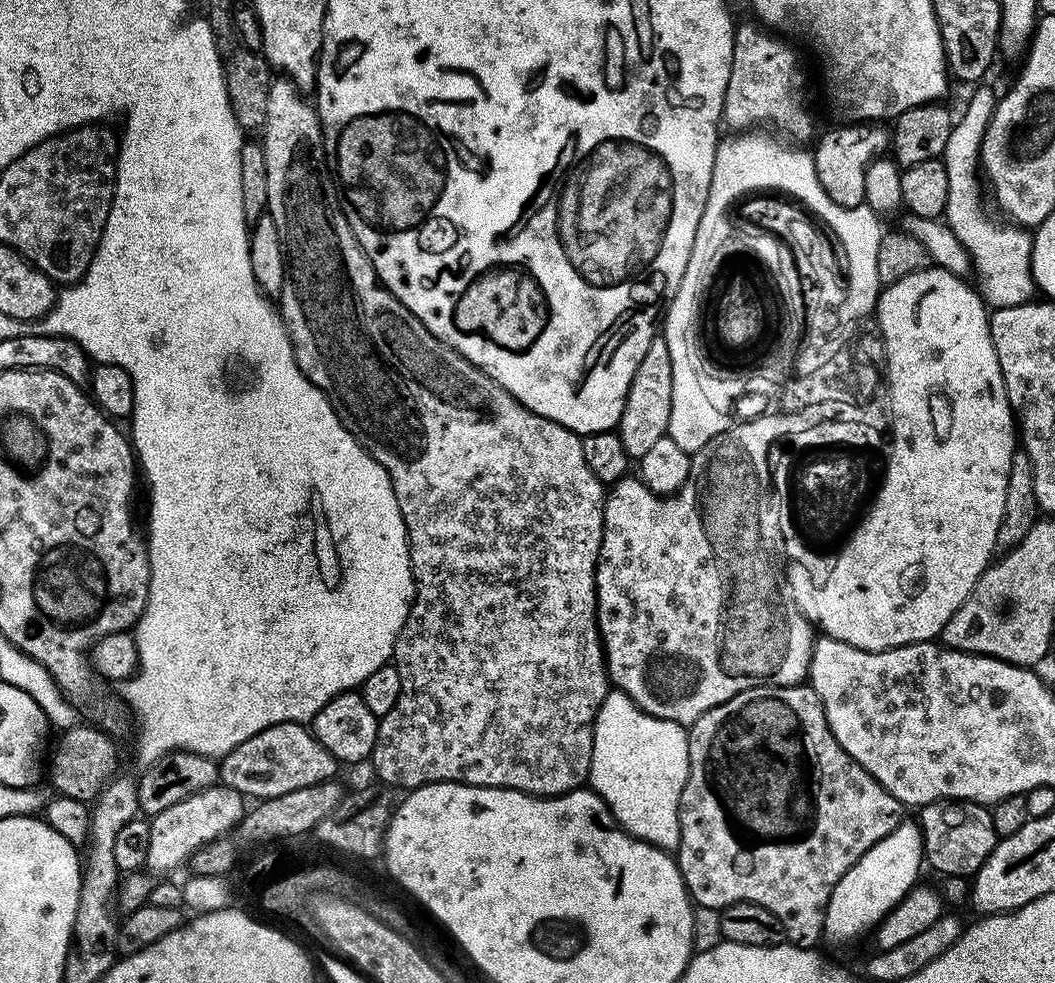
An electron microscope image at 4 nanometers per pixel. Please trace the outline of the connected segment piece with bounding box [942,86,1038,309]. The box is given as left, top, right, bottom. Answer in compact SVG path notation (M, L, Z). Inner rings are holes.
M984 86L973 87L976 89L973 90L972 97L969 98L968 105L964 108L964 113L961 116L959 113L958 119L952 125L950 142L946 142L946 150L942 159L946 166L946 176L950 178L950 194L946 198L944 216L946 217L946 223L957 235L958 241L962 242L962 246L968 251L971 267L974 269L975 275L980 275L980 284L978 283L978 286L982 291L983 299L993 309L997 309L1029 303L1037 295L1038 289L1036 279L1032 277L1033 233L1027 227L1015 222L1005 222L1003 219L1000 219L1001 221L991 220L988 217L987 210L984 209L984 200L980 197L980 184L982 188L982 180L978 175L980 147L982 146L982 138L990 126L990 118L994 114L998 99L997 93L994 94L990 89L980 87Z

